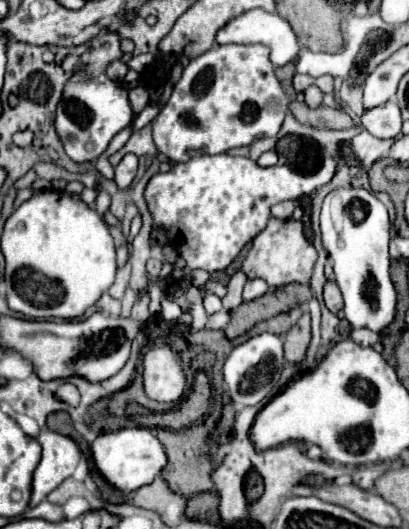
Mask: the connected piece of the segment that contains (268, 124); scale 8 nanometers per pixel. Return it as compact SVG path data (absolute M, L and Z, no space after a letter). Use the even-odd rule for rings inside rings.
M216 44L202 56L190 60L184 68L180 80L174 84L172 96L162 108L160 116L154 118L154 144L156 148L174 162L188 160L190 150L206 150L212 154L222 154L230 148L250 146L254 140L262 136L276 136L282 120L286 116L286 108L290 104L284 94L278 78L274 76L274 66L268 60L268 48L262 44Z

